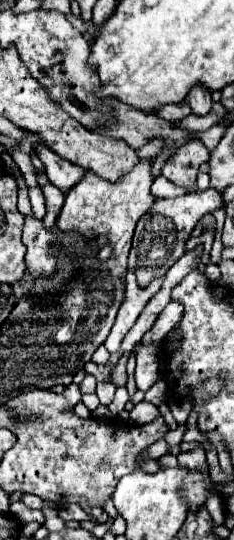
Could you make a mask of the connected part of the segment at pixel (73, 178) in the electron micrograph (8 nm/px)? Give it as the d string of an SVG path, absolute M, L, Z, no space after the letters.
M39 144L39 158L45 164L45 172L51 184L55 184L63 194L67 194L85 174L85 170L77 168L75 164L69 164L67 160L61 160L55 152L45 148L45 144Z

